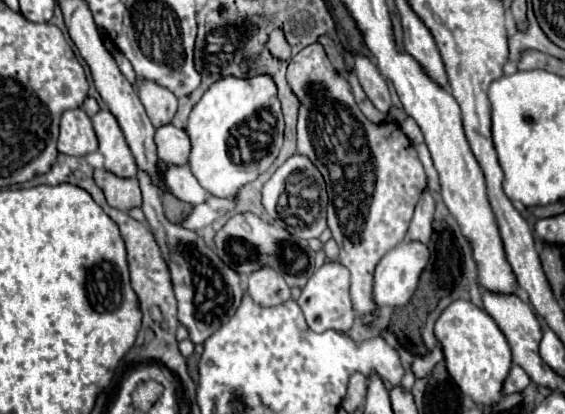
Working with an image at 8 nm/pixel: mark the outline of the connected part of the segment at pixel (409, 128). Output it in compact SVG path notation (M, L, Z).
M406 117L406 121L400 127L402 127L402 131L408 135L408 139L412 143L418 143L418 139L422 137L422 131L420 131L420 127L416 125L416 121L412 117Z

